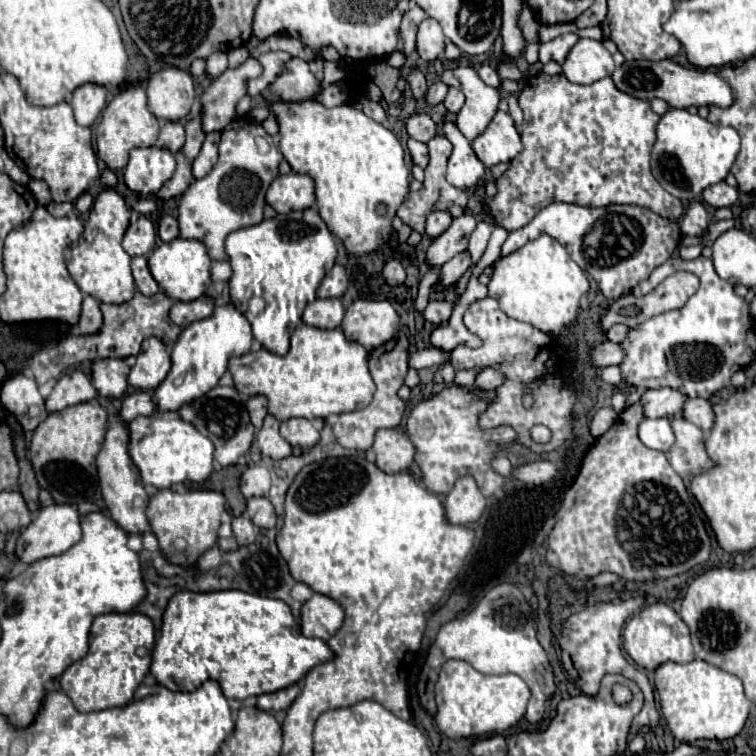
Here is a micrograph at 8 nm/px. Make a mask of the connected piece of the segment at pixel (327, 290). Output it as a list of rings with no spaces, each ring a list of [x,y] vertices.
[[[334,264],[334,268],[330,272],[326,272],[324,280],[318,286],[316,296],[318,298],[340,298],[348,288],[348,276],[344,266]]]

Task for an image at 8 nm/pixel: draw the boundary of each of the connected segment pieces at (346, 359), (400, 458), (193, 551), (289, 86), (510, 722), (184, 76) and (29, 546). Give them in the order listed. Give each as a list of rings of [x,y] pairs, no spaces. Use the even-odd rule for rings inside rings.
[[[302,323],[290,337],[290,350],[286,356],[276,356],[268,350],[248,352],[240,358],[232,358],[228,364],[230,374],[234,376],[234,386],[246,396],[264,394],[268,398],[268,412],[278,420],[288,420],[294,416],[300,418],[326,418],[328,414],[342,414],[366,408],[374,396],[374,382],[368,372],[368,350],[356,340],[348,340],[342,328],[322,330]]]
[[[398,428],[378,430],[374,436],[372,450],[376,454],[376,466],[388,474],[408,470],[408,466],[414,460],[412,442],[408,440],[406,432]]]
[[[160,490],[150,498],[146,518],[158,538],[162,554],[180,566],[194,566],[196,560],[216,544],[220,514],[224,512],[224,496],[214,490],[185,490],[185,492]]]
[[[292,58],[282,70],[282,74],[270,84],[270,88],[278,100],[300,102],[314,98],[320,92],[320,82],[310,72],[308,62],[300,58]]]
[[[448,660],[436,682],[436,724],[440,732],[448,738],[468,738],[468,736],[490,736],[508,730],[518,724],[526,712],[530,698],[530,688],[516,674],[488,676],[472,668],[464,660]],[[442,690],[442,694],[440,694]]]
[[[164,68],[148,80],[148,108],[160,120],[178,122],[192,110],[196,92],[190,72]]]
[[[52,504],[52,506],[42,508],[36,514],[36,518],[32,520],[32,524],[26,530],[22,530],[18,544],[16,544],[16,556],[26,564],[34,564],[42,558],[58,556],[58,554],[66,552],[80,540],[80,536],[82,536],[80,512],[70,504]]]

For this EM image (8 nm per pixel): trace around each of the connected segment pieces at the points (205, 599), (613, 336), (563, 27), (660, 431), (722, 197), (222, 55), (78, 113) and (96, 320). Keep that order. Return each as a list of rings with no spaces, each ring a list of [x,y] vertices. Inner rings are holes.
[[[222,590],[222,592],[210,592],[210,594],[194,594],[194,592],[178,592],[170,598],[168,602],[168,608],[164,612],[164,620],[162,620],[162,630],[160,630],[160,638],[156,640],[156,646],[154,646],[154,652],[152,652],[152,674],[156,676],[156,680],[170,688],[170,690],[180,690],[180,692],[190,692],[190,690],[196,690],[202,682],[206,680],[216,680],[224,692],[226,698],[236,698],[236,700],[244,700],[248,696],[260,696],[260,694],[266,694],[266,692],[278,692],[282,688],[288,688],[296,682],[300,682],[310,668],[322,664],[322,662],[328,662],[334,658],[334,652],[328,648],[328,644],[320,638],[306,638],[302,634],[298,622],[294,620],[292,616],[292,610],[286,602],[282,600],[276,600],[276,598],[266,598],[266,596],[256,596],[256,594],[248,594],[248,592],[240,592],[240,590]]]
[[[614,324],[608,332],[606,332],[606,338],[612,340],[612,342],[622,342],[630,332],[630,326],[624,326],[624,324]]]
[[[564,22],[564,24],[540,24],[538,28],[538,38],[540,42],[548,42],[560,34],[566,34],[566,32],[574,32],[576,30],[576,24],[574,22]]]
[[[644,418],[640,422],[638,436],[648,448],[660,450],[660,452],[670,450],[670,446],[674,444],[674,432],[670,426],[670,418],[654,418],[654,420]]]
[[[718,182],[702,192],[702,200],[712,208],[732,208],[734,204],[738,204],[738,190],[728,186],[726,182]]]
[[[214,52],[208,57],[208,60],[206,60],[206,72],[208,72],[208,76],[212,76],[212,78],[220,76],[227,67],[228,57],[226,52]]]
[[[84,84],[74,90],[70,106],[74,108],[74,118],[80,126],[92,126],[106,106],[106,88]]]
[[[84,296],[82,302],[82,314],[78,320],[78,330],[80,334],[94,334],[102,326],[102,312],[100,312],[100,302],[92,296]]]

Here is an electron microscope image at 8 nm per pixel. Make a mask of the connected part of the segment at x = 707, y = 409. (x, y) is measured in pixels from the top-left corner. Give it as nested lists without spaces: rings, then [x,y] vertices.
[[[692,398],[692,400],[688,400],[688,404],[682,410],[682,416],[688,422],[696,424],[698,428],[702,428],[704,432],[710,432],[712,424],[714,424],[712,404],[710,404],[710,400],[704,400],[704,398]]]

